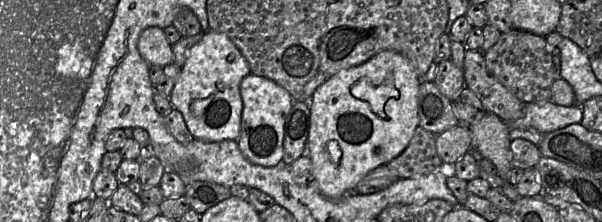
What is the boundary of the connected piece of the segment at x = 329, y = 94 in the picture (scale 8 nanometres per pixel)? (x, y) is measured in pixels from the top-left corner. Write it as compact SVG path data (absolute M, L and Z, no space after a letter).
M384 50L365 63L339 71L327 78L304 103L310 109L311 125L306 155L313 165L314 184L327 198L342 198L352 193L371 170L386 165L409 145L419 126L418 101L422 79L409 60L393 50Z

